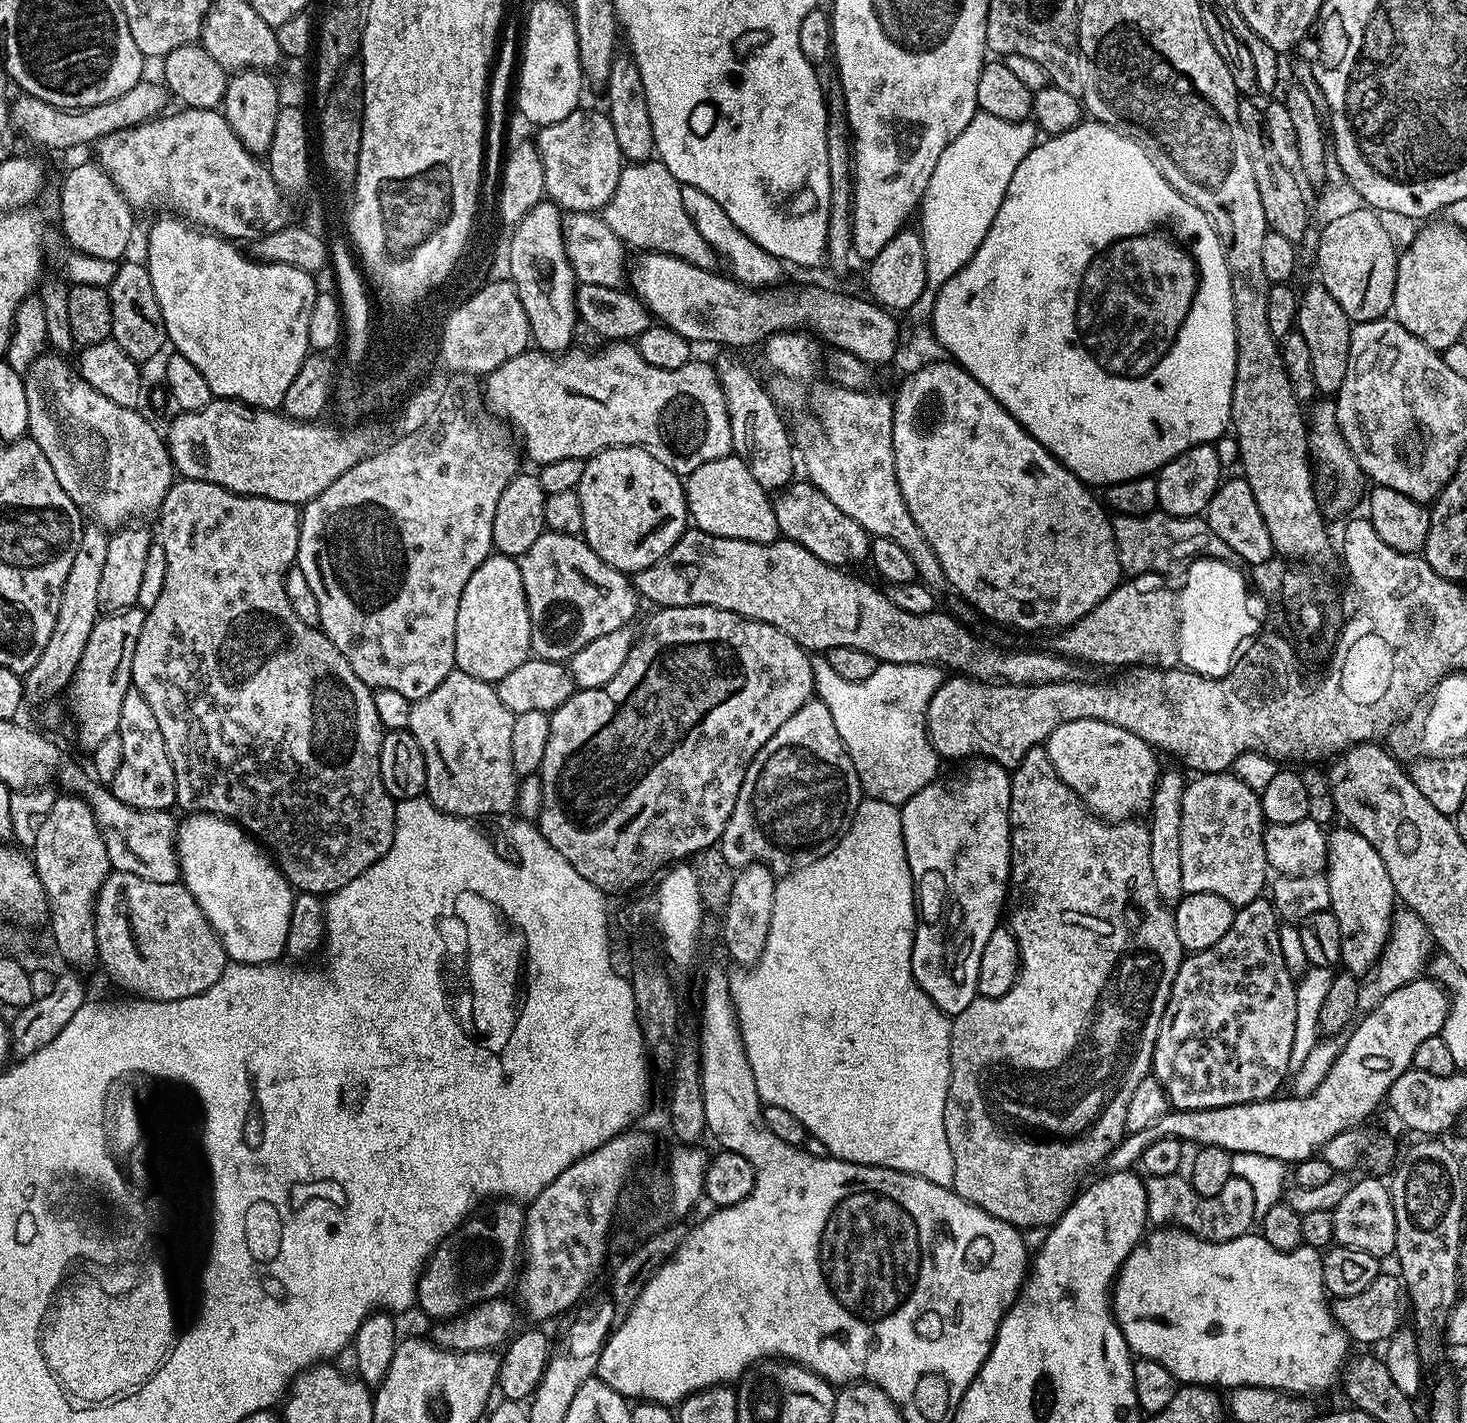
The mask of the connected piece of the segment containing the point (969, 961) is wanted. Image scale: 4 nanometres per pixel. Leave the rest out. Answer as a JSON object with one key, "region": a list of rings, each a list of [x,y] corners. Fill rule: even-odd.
{"region":[[[976,762],[976,776],[972,776],[972,780],[968,780],[968,784],[960,784],[960,788],[956,788],[956,792],[944,792],[944,788],[926,786],[922,790],[918,790],[918,794],[914,794],[914,798],[910,798],[904,803],[908,812],[899,809],[900,821],[902,822],[901,832],[902,834],[908,832],[908,842],[904,845],[904,853],[908,859],[908,866],[912,870],[913,881],[924,892],[923,896],[918,898],[919,920],[915,925],[912,941],[912,976],[935,1004],[944,1004],[944,1010],[948,1008],[944,1015],[949,1018],[959,1016],[962,1010],[966,1010],[966,1006],[970,1006],[972,1001],[977,999],[976,981],[980,978],[980,955],[990,938],[990,934],[998,926],[999,920],[996,919],[999,916],[1001,919],[1002,909],[1006,904],[1006,893],[1010,888],[1009,860],[1011,858],[1012,837],[1004,840],[1004,804],[1012,805],[1012,778],[1009,769],[1003,768],[1001,764],[995,762]],[[940,976],[948,976],[948,984],[940,984]]]}

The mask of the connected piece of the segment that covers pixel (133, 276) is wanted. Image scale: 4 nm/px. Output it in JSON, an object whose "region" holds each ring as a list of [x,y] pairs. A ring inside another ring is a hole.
{"region":[[[143,263],[124,264],[117,267],[112,283],[107,285],[110,306],[112,307],[112,335],[130,358],[137,362],[145,362],[166,348],[166,333],[162,310],[158,306],[158,298],[154,294],[154,286],[150,282],[150,274]]]}

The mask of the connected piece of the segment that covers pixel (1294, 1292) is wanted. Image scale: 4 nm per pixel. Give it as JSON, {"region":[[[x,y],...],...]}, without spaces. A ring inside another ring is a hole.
{"region":[[[1170,1232],[1156,1236],[1149,1244],[1147,1242],[1137,1244],[1120,1266],[1114,1281],[1114,1311],[1129,1349],[1137,1357],[1166,1366],[1166,1370],[1170,1370],[1170,1374],[1174,1374],[1177,1381],[1184,1386],[1215,1386],[1217,1389],[1230,1388],[1229,1390],[1237,1390],[1241,1387],[1258,1387],[1267,1390],[1281,1388],[1280,1392],[1284,1394],[1326,1391],[1335,1382],[1336,1375],[1340,1372],[1340,1360],[1348,1356],[1350,1339],[1343,1326],[1337,1323],[1333,1309],[1330,1307],[1330,1297],[1324,1290],[1322,1278],[1324,1262],[1321,1253],[1307,1246],[1301,1246],[1292,1252],[1274,1250],[1274,1246],[1270,1246],[1270,1242],[1266,1242],[1259,1234],[1247,1234],[1234,1240],[1205,1242],[1191,1234],[1177,1233]]]}

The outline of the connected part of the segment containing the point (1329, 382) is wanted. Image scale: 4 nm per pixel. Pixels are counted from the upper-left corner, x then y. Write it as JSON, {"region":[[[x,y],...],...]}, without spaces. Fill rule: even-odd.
{"region":[[[1313,282],[1305,294],[1303,292],[1296,311],[1296,328],[1306,346],[1310,346],[1310,366],[1314,370],[1317,393],[1335,394],[1340,391],[1342,382],[1346,382],[1353,327],[1353,321],[1348,319],[1342,306],[1330,298],[1330,292],[1324,284]]]}

